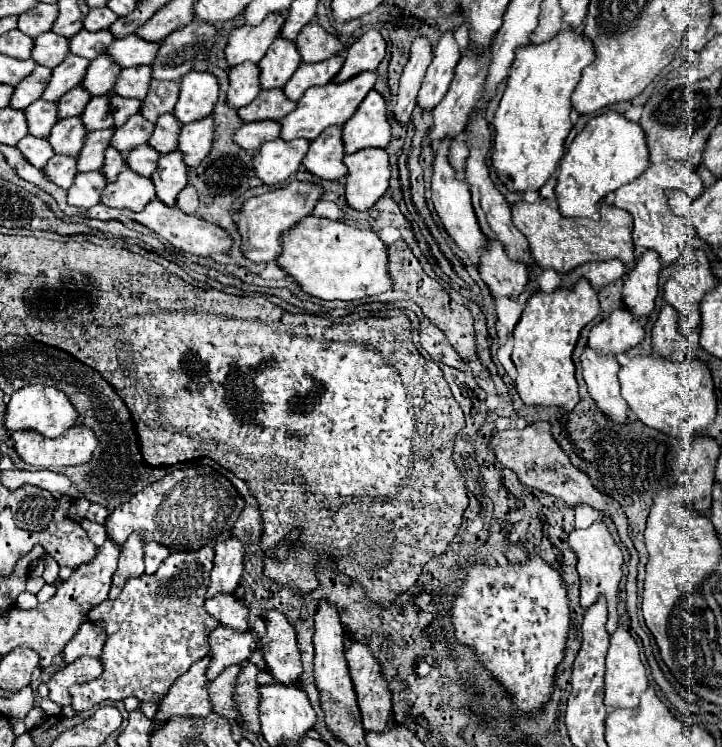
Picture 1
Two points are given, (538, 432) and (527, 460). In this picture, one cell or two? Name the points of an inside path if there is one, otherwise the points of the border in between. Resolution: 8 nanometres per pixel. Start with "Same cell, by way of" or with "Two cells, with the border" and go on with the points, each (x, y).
Same cell, by way of (536, 447)

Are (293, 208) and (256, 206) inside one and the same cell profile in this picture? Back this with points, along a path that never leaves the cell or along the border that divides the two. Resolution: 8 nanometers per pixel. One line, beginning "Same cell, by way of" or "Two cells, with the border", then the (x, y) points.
Same cell, by way of (274, 200)

